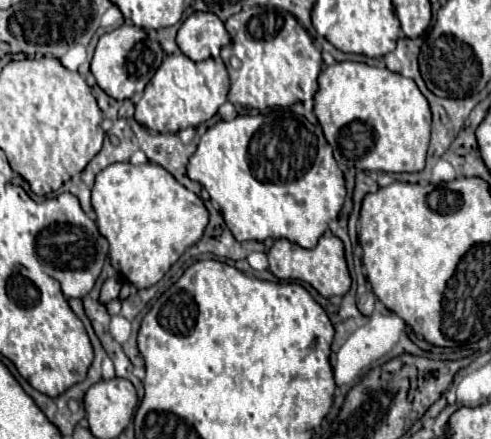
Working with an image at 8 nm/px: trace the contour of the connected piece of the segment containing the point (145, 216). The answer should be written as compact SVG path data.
M144 152L134 153L129 162L110 164L96 176L92 206L100 234L110 242L112 266L136 288L156 284L184 250L202 238L208 224L202 200L160 164L150 162Z

